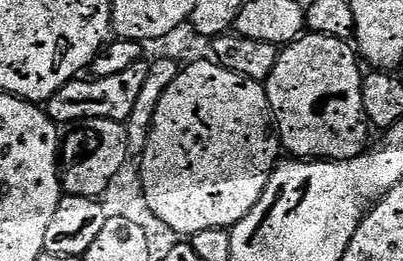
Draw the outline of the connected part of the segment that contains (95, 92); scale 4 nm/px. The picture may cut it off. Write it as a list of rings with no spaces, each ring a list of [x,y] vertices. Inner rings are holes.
[[[139,61],[133,63],[124,72],[116,73],[115,76],[71,79],[54,96],[46,100],[44,110],[59,125],[65,125],[65,123],[78,125],[87,119],[111,119],[125,124],[140,97],[140,89],[144,89],[144,77],[148,77],[149,72],[149,66],[145,62]]]

